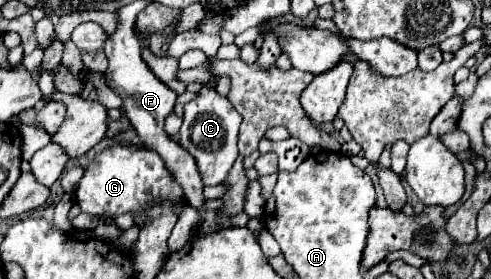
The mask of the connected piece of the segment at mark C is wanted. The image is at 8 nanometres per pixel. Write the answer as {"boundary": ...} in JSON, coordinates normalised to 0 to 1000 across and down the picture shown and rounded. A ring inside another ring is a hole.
{"boundary":[[[411,319],[403,355],[379,369],[375,384],[375,441],[363,477],[367,520],[399,570],[415,663],[448,663],[460,642],[460,620],[477,591],[485,563],[485,462],[493,412],[477,398],[468,362],[444,341],[436,319]]]}

